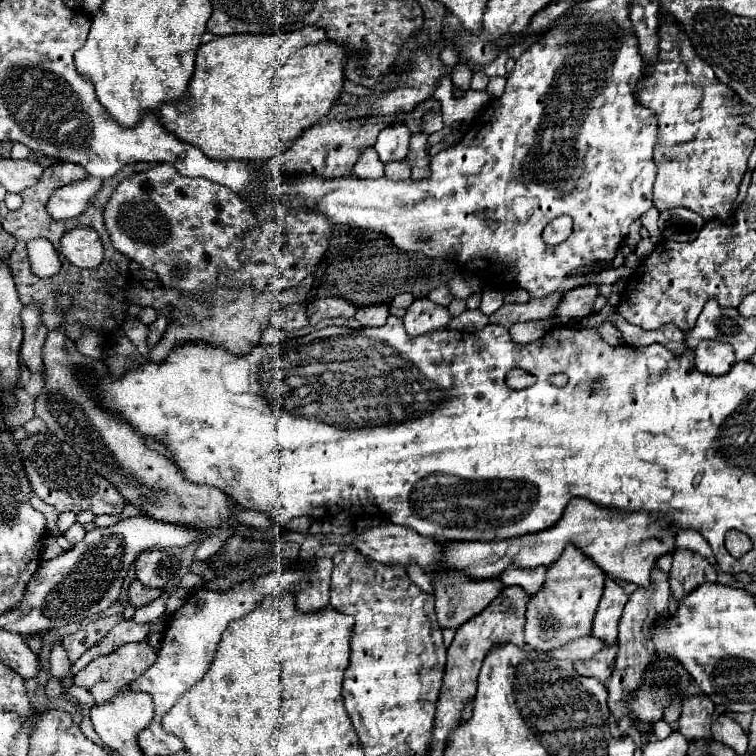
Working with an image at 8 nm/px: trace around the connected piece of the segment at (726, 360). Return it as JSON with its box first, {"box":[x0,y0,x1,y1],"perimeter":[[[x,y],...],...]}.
{"box":[695,341,735,375],"perimeter":[[[701,341],[695,349],[695,365],[701,373],[725,375],[735,365],[733,347],[721,341]]]}

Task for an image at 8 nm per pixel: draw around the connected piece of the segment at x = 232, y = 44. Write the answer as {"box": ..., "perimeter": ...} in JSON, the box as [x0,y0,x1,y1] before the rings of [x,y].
{"box":[159,27,347,161],"perimeter":[[[301,27],[297,31],[287,31],[287,33],[277,33],[277,35],[251,35],[251,33],[239,33],[239,35],[225,35],[225,37],[215,37],[211,43],[205,43],[197,49],[197,61],[195,61],[195,73],[191,77],[189,83],[189,99],[183,99],[181,103],[163,103],[159,109],[159,117],[161,123],[167,131],[175,133],[181,141],[191,143],[195,147],[199,147],[207,157],[211,159],[249,159],[249,161],[267,161],[271,157],[275,157],[277,153],[285,151],[287,145],[291,145],[293,141],[297,141],[297,137],[301,137],[301,131],[307,131],[309,127],[313,127],[315,123],[319,123],[335,105],[335,101],[339,99],[341,91],[343,91],[343,67],[347,63],[347,51],[343,45],[329,41],[325,29],[321,27]]]}

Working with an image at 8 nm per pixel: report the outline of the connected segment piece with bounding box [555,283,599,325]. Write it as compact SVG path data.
M595 283L571 289L569 293L565 293L565 297L561 299L555 315L557 319L565 325L569 319L579 319L579 317L589 317L593 311L593 303L599 295L599 287Z

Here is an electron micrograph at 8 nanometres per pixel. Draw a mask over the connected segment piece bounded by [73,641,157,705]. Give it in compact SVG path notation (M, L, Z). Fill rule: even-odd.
M139 641L139 643L125 643L121 645L115 653L111 653L109 657L97 657L93 659L85 669L81 669L75 677L73 677L73 685L75 687L83 687L87 691L93 693L95 703L105 703L109 701L121 685L129 685L133 679L137 679L143 671L147 671L157 659L157 651L147 643L147 641Z

